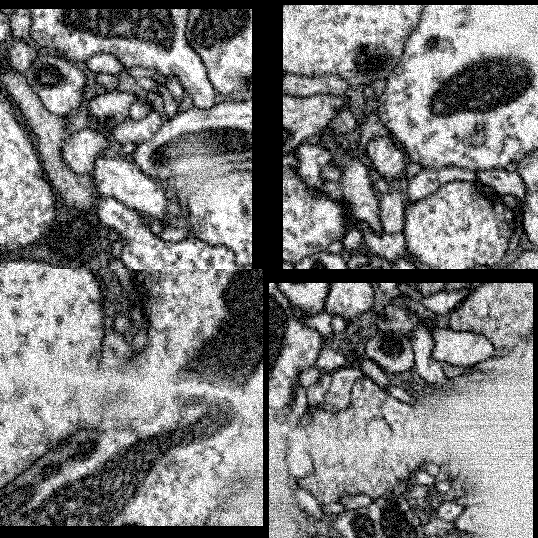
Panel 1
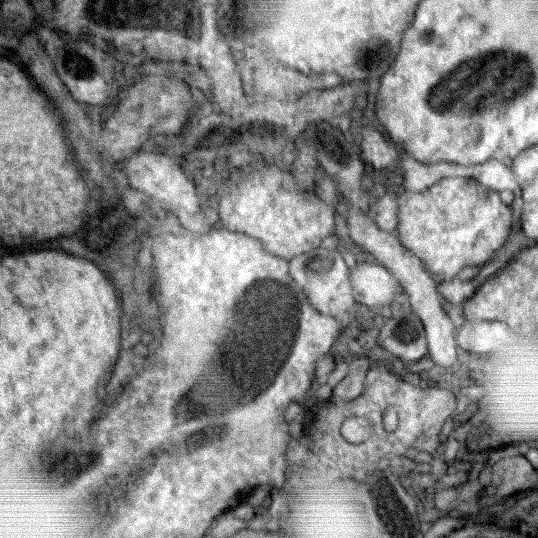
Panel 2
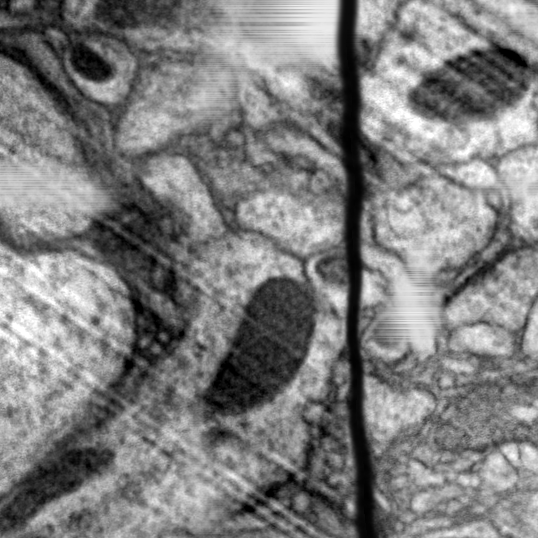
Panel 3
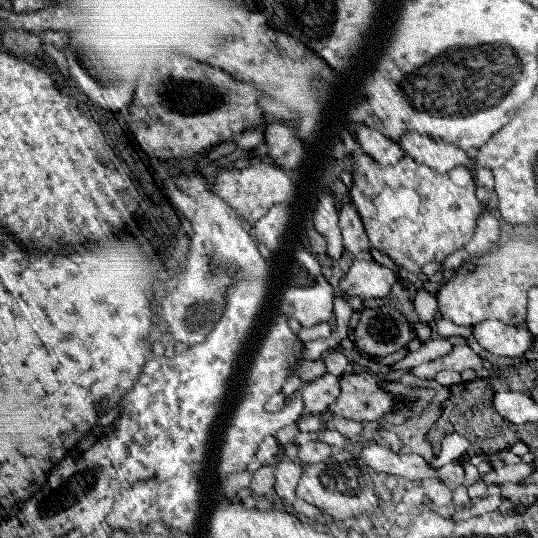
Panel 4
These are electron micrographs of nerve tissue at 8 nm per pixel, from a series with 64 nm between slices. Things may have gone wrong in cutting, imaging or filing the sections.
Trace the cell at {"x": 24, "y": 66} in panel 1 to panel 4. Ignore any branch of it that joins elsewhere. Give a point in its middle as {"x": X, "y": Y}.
{"x": 59, "y": 39}

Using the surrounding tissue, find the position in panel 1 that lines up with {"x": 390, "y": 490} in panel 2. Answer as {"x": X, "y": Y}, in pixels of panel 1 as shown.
{"x": 395, "y": 503}

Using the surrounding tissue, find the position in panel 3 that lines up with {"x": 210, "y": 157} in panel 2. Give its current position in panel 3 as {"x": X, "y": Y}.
{"x": 228, "y": 156}

